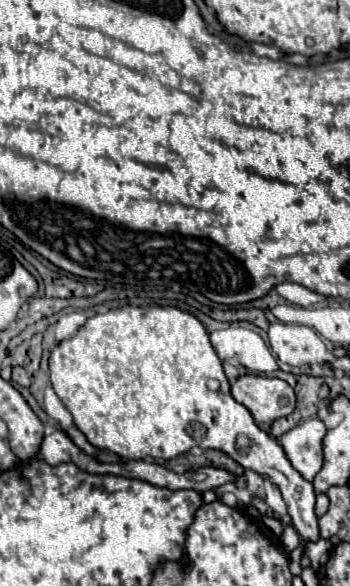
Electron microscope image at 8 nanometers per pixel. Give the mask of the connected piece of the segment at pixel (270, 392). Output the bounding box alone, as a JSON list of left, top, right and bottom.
[231,374,295,424]

